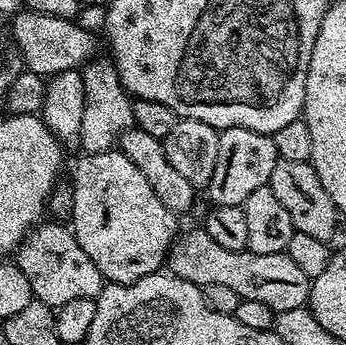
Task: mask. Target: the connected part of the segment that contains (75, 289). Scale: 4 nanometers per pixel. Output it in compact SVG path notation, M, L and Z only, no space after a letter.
M46 223L31 228L16 249L16 262L28 277L35 300L55 309L75 298L97 298L102 293L104 281L100 270L96 270L96 262L80 250L80 242L76 242L73 231L65 223Z

